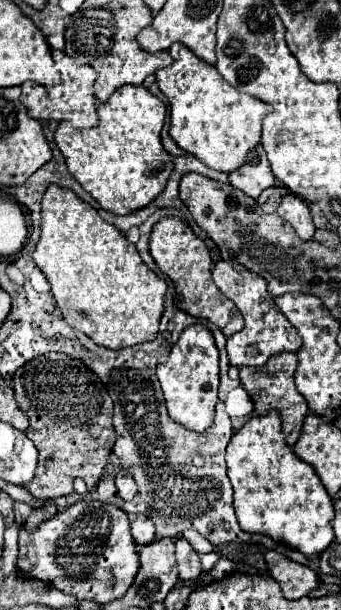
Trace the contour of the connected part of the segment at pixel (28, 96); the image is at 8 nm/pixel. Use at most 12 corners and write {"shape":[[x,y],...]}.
{"shape":[[51,48],[53,86],[27,80],[35,120],[99,124],[95,70]]}

